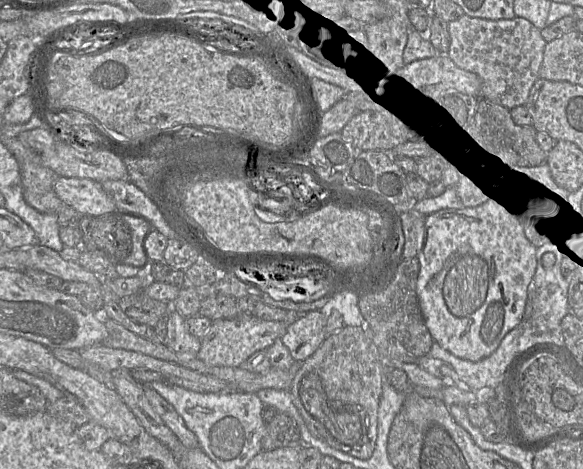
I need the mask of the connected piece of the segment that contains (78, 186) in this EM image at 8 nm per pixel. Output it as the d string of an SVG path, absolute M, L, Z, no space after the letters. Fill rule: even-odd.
M59 176L55 181L54 191L65 205L74 208L82 216L101 216L117 211L113 200L104 191L101 183L92 179Z

